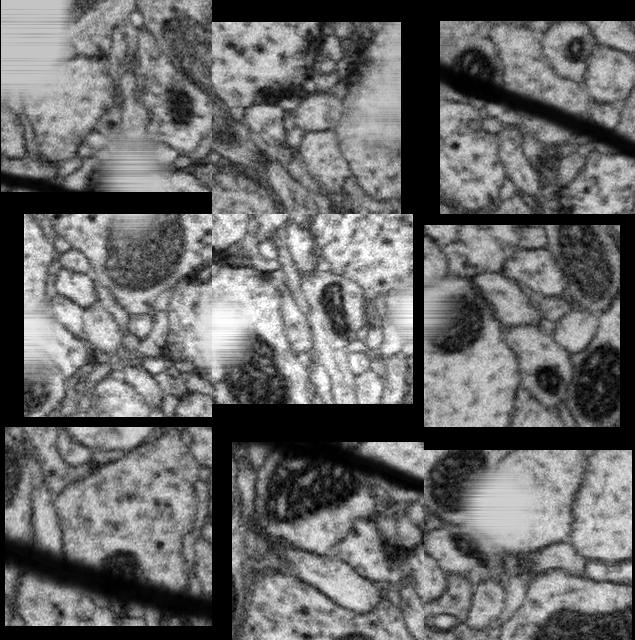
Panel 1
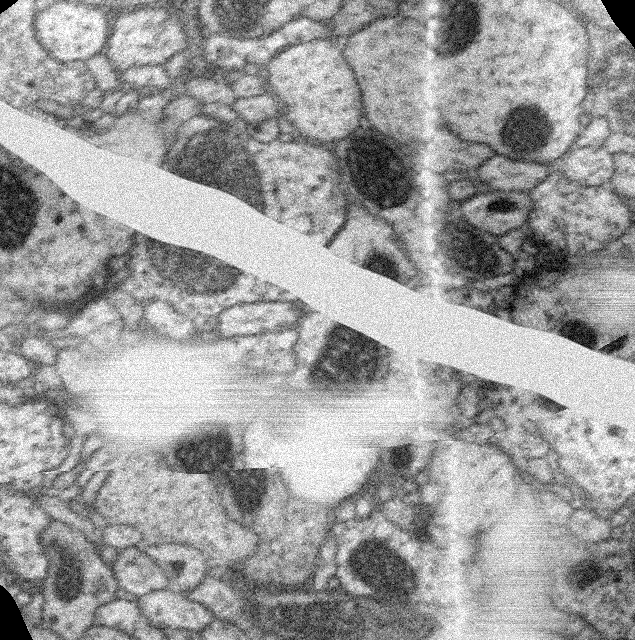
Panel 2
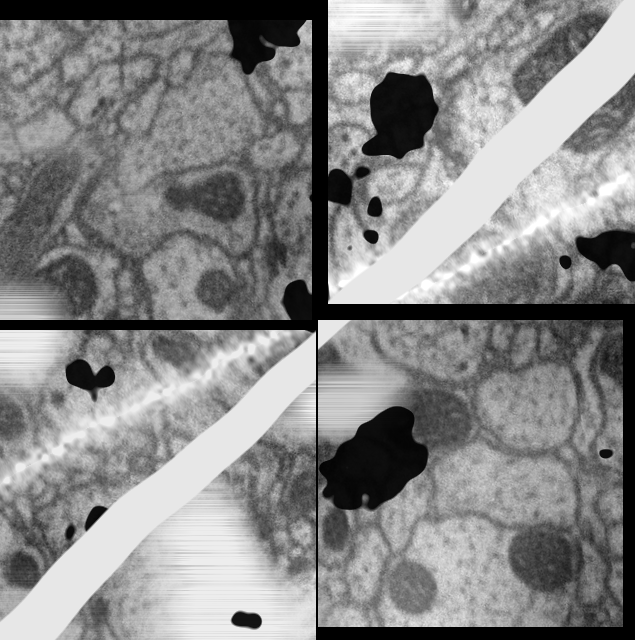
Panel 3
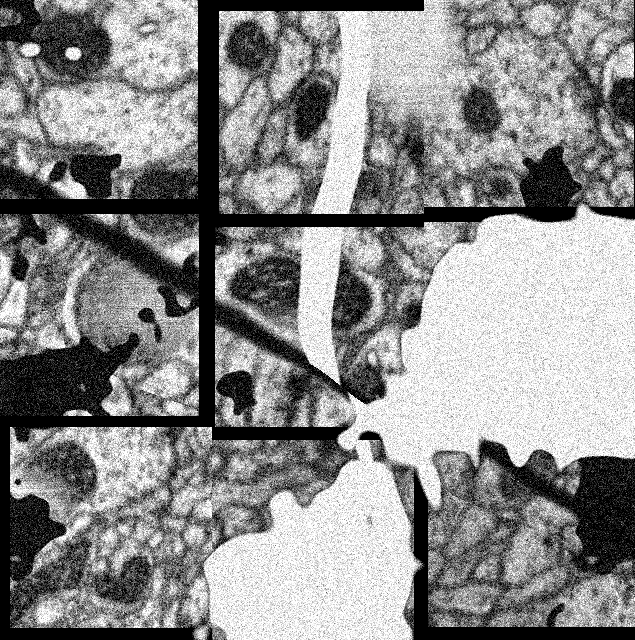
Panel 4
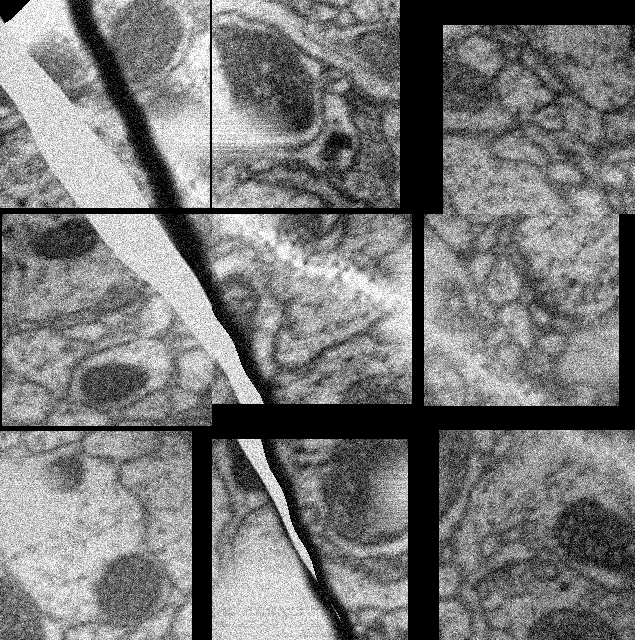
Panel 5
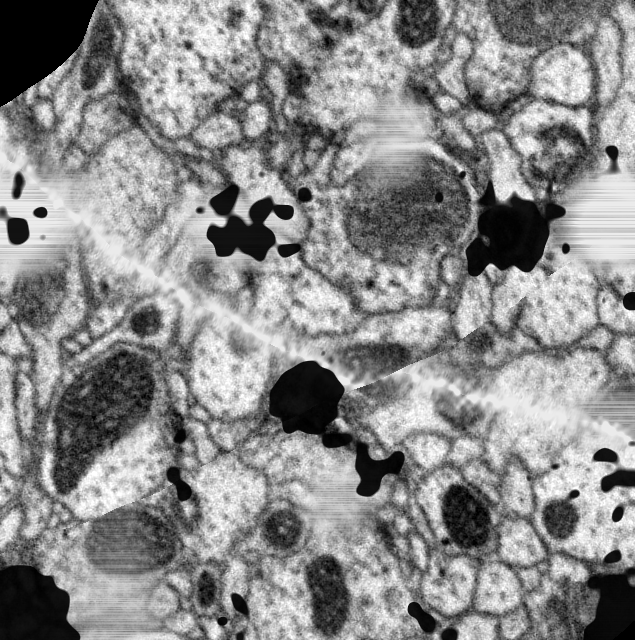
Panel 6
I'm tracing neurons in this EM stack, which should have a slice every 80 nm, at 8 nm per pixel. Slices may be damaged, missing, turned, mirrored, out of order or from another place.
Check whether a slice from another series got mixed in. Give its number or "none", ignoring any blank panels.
none

